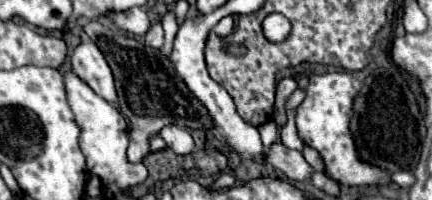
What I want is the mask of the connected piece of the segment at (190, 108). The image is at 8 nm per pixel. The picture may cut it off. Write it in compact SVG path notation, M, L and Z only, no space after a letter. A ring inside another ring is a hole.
M99 20L87 22L83 26L83 32L103 52L113 72L119 94L119 110L129 120L131 128L131 144L127 148L127 156L131 162L141 162L151 152L151 138L157 136L159 130L167 124L177 124L181 128L191 128L191 130L209 130L215 126L207 108L193 96L193 92L187 86L179 86L181 82L177 82L177 74L169 58L163 56L161 60L157 50L151 48L147 48L145 54L143 42Z

